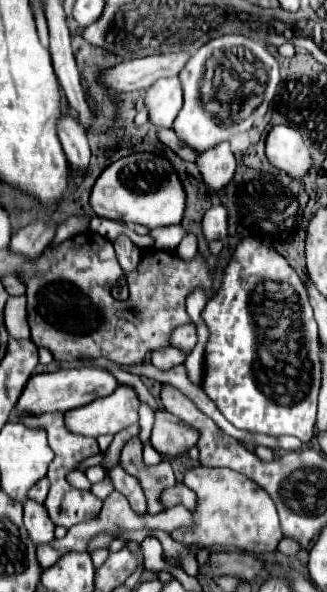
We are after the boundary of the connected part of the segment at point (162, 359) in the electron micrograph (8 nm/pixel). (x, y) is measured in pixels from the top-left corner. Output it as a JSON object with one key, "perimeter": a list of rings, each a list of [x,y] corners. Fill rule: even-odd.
{"perimeter":[[[167,346],[163,350],[153,350],[153,354],[151,354],[151,364],[157,366],[159,370],[169,370],[183,362],[185,362],[185,356],[173,346]]]}

